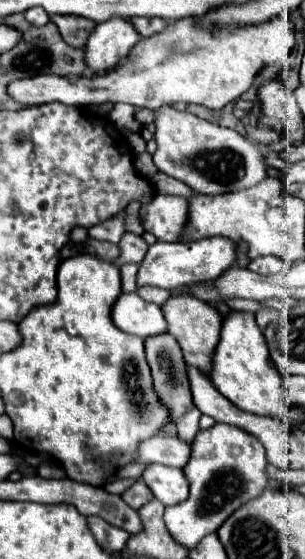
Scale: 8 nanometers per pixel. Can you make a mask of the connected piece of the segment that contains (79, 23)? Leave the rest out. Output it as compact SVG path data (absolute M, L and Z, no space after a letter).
M51 16L51 20L59 26L63 40L75 48L83 48L91 30L95 28L95 22L81 16Z

